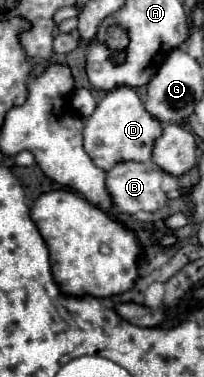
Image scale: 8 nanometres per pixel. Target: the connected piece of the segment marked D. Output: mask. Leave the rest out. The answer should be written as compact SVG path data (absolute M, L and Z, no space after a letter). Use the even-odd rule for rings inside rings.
M117 87L109 91L97 105L91 117L85 119L85 151L103 171L113 169L121 161L149 161L153 145L163 133L163 123L157 121L143 105L133 87Z

